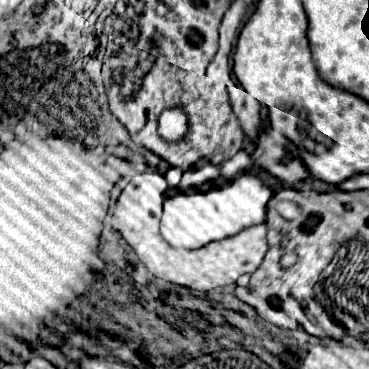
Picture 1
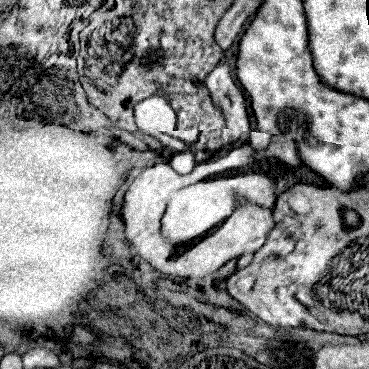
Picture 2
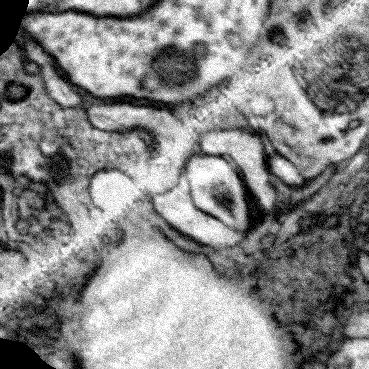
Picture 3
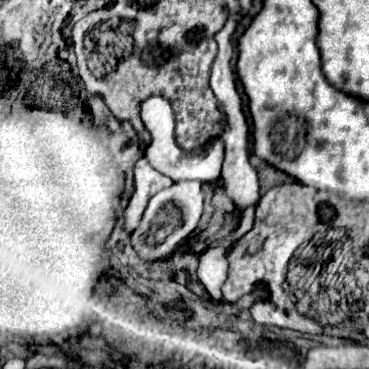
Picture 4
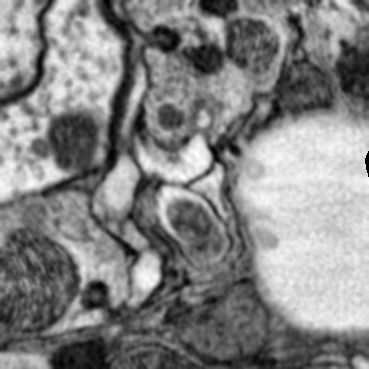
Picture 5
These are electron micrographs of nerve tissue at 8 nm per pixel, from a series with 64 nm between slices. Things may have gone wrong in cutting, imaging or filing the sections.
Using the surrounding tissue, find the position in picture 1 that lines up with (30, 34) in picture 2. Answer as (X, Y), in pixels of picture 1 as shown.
(54, 35)

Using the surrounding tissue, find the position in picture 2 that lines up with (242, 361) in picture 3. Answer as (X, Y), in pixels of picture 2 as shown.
(43, 287)

